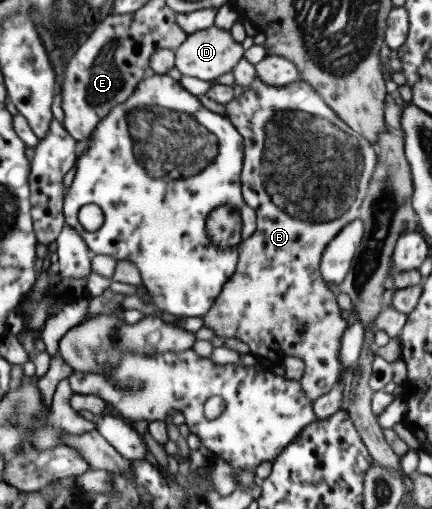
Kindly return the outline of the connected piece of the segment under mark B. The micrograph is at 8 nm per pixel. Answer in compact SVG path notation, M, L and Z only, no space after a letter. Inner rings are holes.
M258 75L249 84L247 91L242 93L238 99L233 98L230 103L225 104L224 116L232 121L234 128L243 137L244 157L243 168L241 170L242 197L244 203L254 209L257 214L257 227L254 234L243 240L240 244L240 258L238 258L236 272L226 282L223 291L218 295L210 310L202 316L204 326L212 328L216 332L216 337L240 338L250 347L250 352L260 356L260 363L267 366L274 366L282 363L283 358L287 356L300 357L304 360L306 368L302 378L299 380L304 394L310 398L310 402L318 400L335 387L338 378L340 378L341 364L338 360L339 348L342 335L349 323L342 319L334 292L328 289L326 282L322 280L320 266L322 254L325 246L345 227L347 223L359 218L359 208L366 197L372 173L378 162L378 154L372 143L369 143L364 136L349 128L344 121L322 100L322 97L304 80L296 81L286 86L266 84ZM336 218L338 220L338 229L333 227ZM300 326L306 326L304 331L300 331Z

